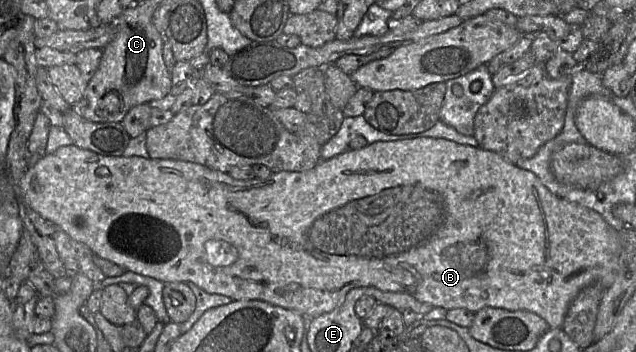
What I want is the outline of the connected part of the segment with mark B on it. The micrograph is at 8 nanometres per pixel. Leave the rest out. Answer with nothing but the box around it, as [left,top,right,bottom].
[19,137,619,328]

